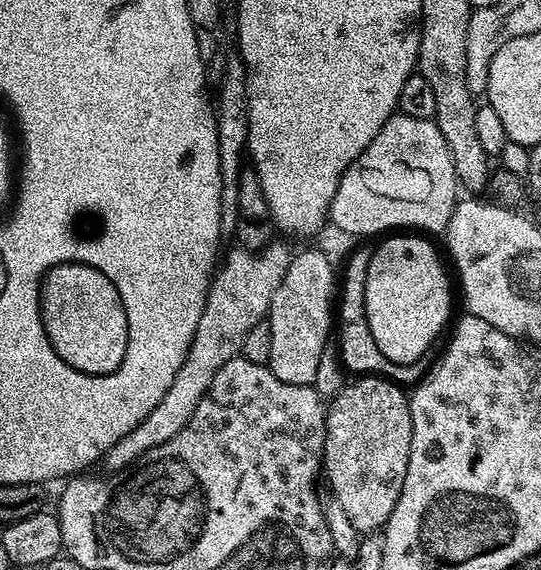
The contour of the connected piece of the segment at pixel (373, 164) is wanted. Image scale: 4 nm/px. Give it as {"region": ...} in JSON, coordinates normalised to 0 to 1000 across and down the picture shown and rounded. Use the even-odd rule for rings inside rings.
{"region":[[[736,196],[632,304],[606,382],[614,396],[617,389],[619,400],[640,411],[704,412],[730,400],[756,400],[795,414],[815,412],[848,353],[847,333],[850,321],[835,274],[808,218]]]}

